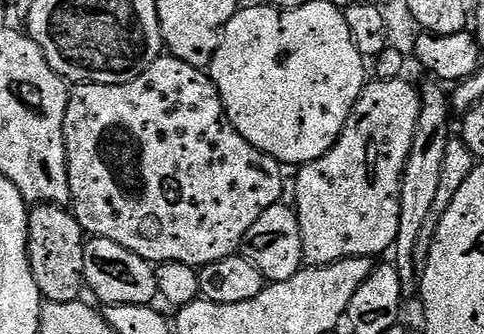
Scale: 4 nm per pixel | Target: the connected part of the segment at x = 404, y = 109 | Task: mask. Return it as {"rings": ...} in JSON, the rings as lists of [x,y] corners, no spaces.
{"rings":[[[401,77],[369,82],[358,97],[335,145],[323,157],[303,164],[297,170],[300,172],[295,172],[294,210],[302,229],[305,264],[325,267],[327,263],[355,255],[377,257],[395,244],[400,216],[400,182],[420,116],[420,91],[406,80]]]}

